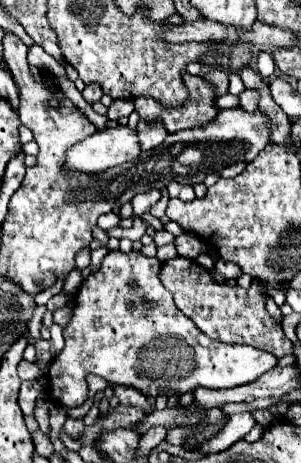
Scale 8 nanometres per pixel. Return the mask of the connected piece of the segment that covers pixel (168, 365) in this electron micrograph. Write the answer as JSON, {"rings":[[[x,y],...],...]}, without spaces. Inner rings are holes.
{"rings":[[[121,250],[109,252],[97,274],[91,274],[83,286],[79,288],[77,294],[77,304],[73,306],[73,316],[69,324],[63,328],[63,338],[65,338],[65,348],[59,352],[59,356],[51,362],[49,366],[49,394],[55,402],[59,402],[65,408],[75,408],[81,406],[89,398],[89,388],[87,388],[87,374],[97,374],[109,380],[111,386],[117,384],[127,384],[143,394],[185,394],[193,392],[197,386],[205,388],[233,388],[241,384],[249,384],[257,380],[261,374],[269,372],[277,364],[277,356],[271,352],[263,352],[245,344],[233,344],[227,346],[223,342],[211,340],[197,326],[193,324],[191,318],[187,318],[173,302],[171,292],[161,284],[159,280],[159,270],[161,262],[157,258],[147,258],[141,252],[133,250],[129,254]],[[131,286],[141,286],[141,298]],[[129,302],[135,304],[135,308],[129,308]]]}

